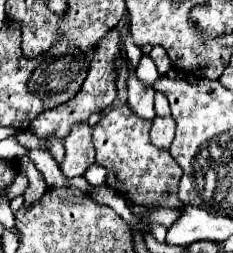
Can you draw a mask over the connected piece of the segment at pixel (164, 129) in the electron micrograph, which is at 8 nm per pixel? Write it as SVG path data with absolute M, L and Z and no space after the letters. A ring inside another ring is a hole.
M156 117L150 129L150 141L160 149L170 149L174 141L174 119L172 117Z

